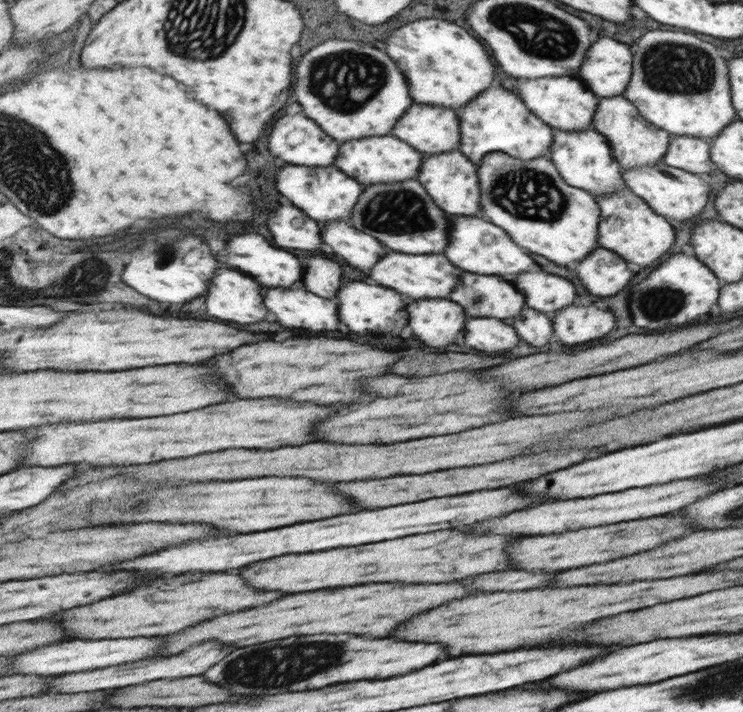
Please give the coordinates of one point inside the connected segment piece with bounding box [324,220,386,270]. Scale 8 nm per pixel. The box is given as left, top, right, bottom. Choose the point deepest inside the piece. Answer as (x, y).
(363, 252)

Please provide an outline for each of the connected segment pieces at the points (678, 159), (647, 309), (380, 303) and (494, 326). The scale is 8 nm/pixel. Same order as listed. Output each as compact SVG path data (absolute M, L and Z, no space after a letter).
M671 135L669 150L662 161L664 166L690 171L692 174L710 174L711 143L706 138Z
M693 253L692 256L674 254L662 266L656 266L646 280L632 288L630 314L636 326L656 330L668 326L690 324L708 314L712 304L719 300L724 283Z
M350 282L342 288L342 298L338 298L338 306L342 306L342 322L360 336L374 336L374 334L392 334L398 336L402 328L408 324L406 302L398 291L390 287L368 286L362 282Z
M470 316L470 334L466 334L466 344L484 350L488 354L504 354L518 344L518 334L513 326L497 318L474 318Z

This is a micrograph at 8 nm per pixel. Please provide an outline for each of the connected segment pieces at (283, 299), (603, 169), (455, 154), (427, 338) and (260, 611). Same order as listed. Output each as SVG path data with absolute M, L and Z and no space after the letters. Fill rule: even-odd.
M266 290L266 302L286 328L304 328L308 332L338 330L338 306L332 300L320 298L306 290Z
M555 129L555 138L548 158L552 159L561 177L574 188L586 190L594 196L614 194L626 187L621 163L613 157L612 147L597 130Z
M457 150L440 154L423 153L423 161L417 174L417 180L448 216L482 216L480 208L480 184L478 184L477 165L465 154Z
M421 298L422 302L410 304L410 328L428 346L446 348L454 344L466 324L462 306L446 298ZM426 300L426 302L424 302Z
M366 584L366 586L350 586L342 590L318 590L306 594L290 594L280 598L278 602L270 602L266 606L222 614L222 618L202 622L192 626L190 630L178 632L170 638L170 644L162 648L156 656L172 656L182 654L198 644L220 640L230 646L252 646L270 640L290 638L290 636L308 636L308 634L358 634L370 638L384 638L392 634L398 626L406 624L418 612L436 608L454 598L468 596L470 590L460 584Z

